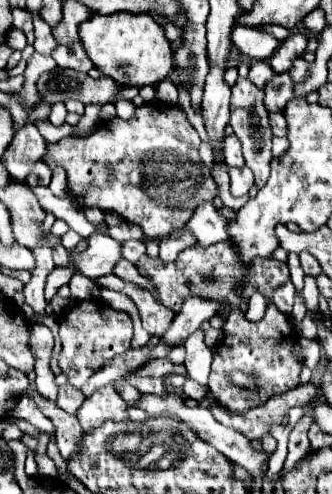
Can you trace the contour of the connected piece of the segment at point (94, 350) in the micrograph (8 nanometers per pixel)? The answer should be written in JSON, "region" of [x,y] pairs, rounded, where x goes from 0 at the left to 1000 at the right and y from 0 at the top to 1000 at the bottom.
{"region":[[[229,611],[181,648],[181,684],[187,713],[175,721],[175,741],[205,761],[205,773],[241,785],[277,761],[277,753],[313,737],[313,729],[392,709],[398,648],[386,632],[343,628],[313,611]]]}

